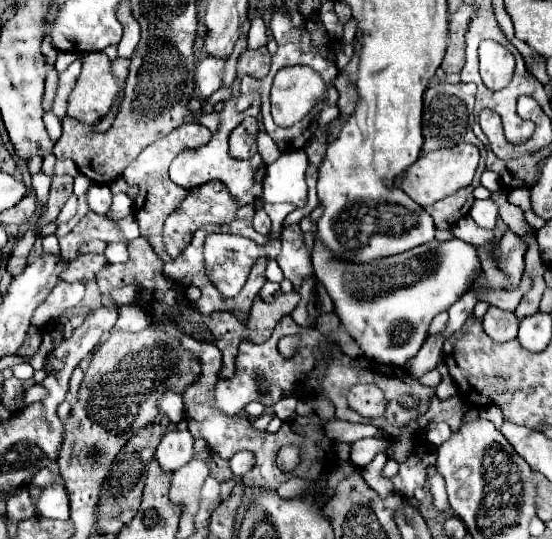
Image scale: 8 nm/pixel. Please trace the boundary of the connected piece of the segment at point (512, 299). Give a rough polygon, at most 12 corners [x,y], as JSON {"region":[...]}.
{"region":[[524,275],[518,289],[482,293],[480,299],[504,311],[516,311],[530,287]]}

